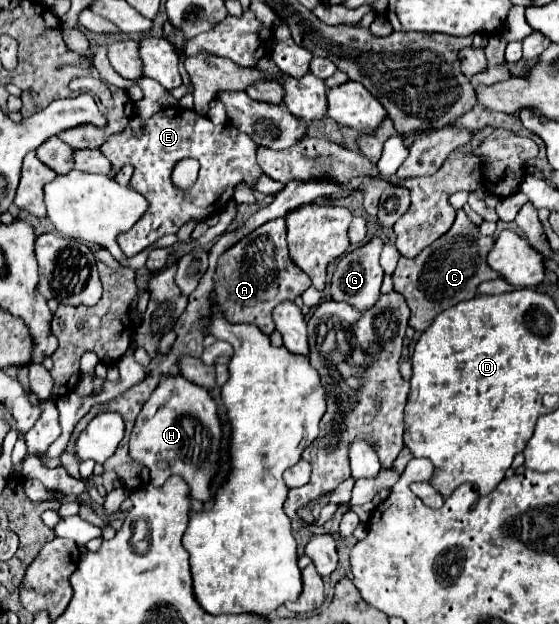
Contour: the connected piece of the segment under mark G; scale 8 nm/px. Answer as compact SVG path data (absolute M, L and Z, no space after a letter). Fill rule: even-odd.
M372 237L368 243L356 247L352 253L344 253L342 257L338 257L338 263L336 263L336 269L334 269L332 281L330 281L330 291L332 291L334 301L356 303L356 307L360 311L364 311L366 307L372 307L378 301L382 275L384 275L380 263L378 263L382 245L384 245L384 241L380 237Z

